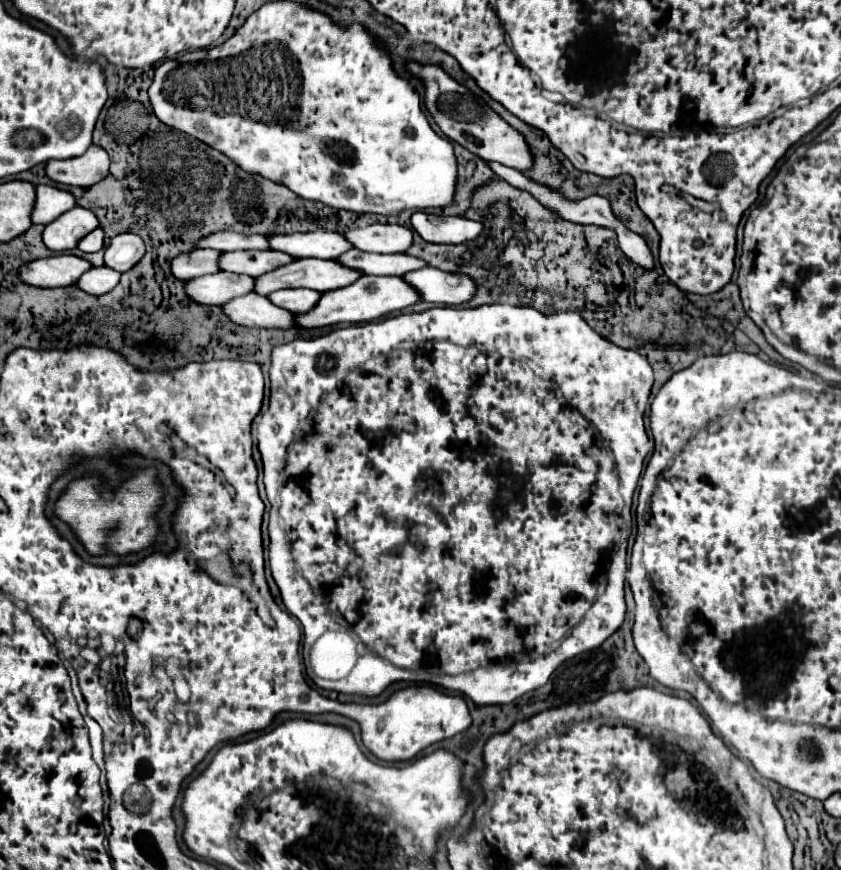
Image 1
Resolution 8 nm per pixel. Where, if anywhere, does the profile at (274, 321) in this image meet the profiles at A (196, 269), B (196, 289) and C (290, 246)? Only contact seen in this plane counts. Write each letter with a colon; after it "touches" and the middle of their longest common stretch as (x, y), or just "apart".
A: apart
B: touches (236, 296)
C: apart

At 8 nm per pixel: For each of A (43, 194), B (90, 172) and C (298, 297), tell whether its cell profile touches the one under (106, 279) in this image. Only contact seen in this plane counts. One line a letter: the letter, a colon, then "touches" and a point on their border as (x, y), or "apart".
A: apart
B: apart
C: apart

